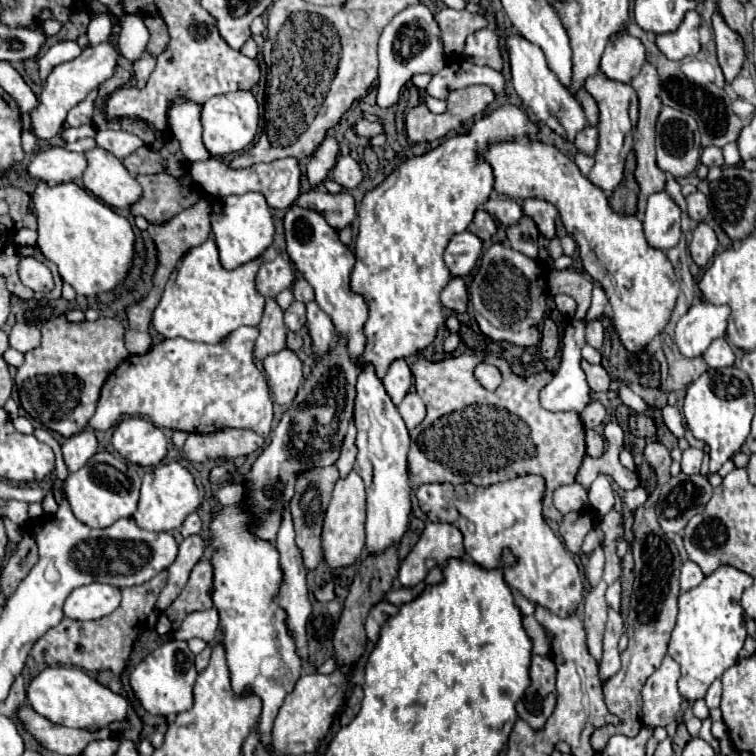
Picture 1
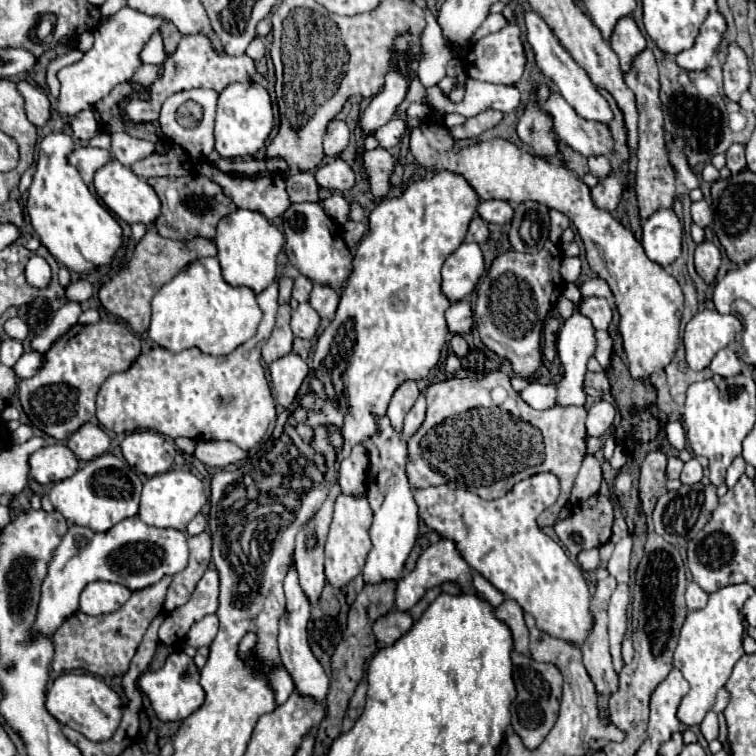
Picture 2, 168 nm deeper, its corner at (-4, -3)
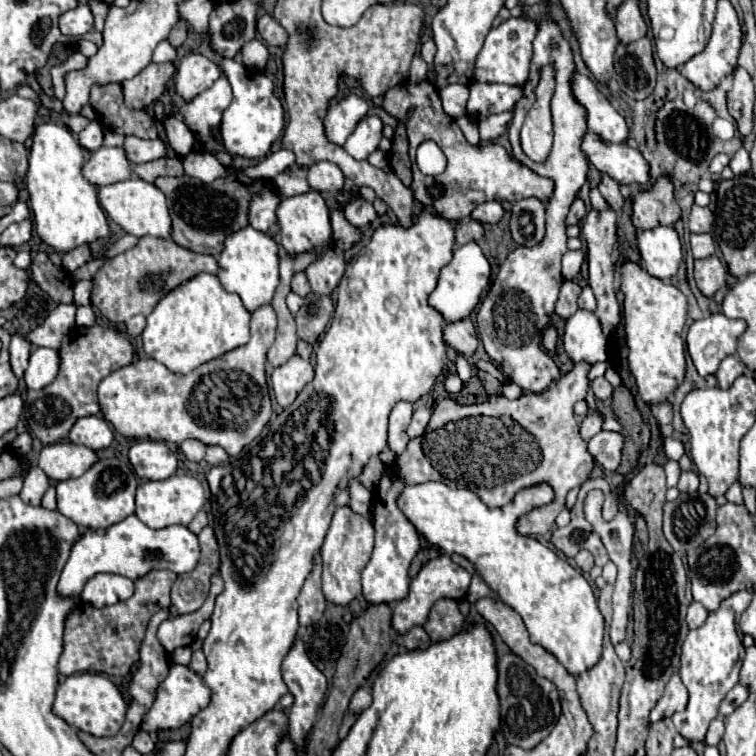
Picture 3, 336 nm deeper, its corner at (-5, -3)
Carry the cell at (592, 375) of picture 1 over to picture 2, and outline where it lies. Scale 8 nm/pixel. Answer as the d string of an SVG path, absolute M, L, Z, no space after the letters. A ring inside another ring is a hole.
M587 371L585 385L595 387L595 389L601 389L601 391L609 391L609 381L607 381L607 375L605 373L591 373L591 371Z

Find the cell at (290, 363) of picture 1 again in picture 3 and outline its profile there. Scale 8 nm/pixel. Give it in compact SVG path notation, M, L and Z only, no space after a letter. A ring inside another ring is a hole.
M300 355L290 357L284 365L276 367L272 373L272 387L278 405L290 407L298 393L314 379L314 367Z

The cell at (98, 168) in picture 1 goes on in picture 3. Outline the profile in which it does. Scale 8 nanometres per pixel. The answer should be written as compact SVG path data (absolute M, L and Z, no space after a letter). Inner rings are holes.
M128 179L128 181L120 181L114 185L106 185L98 191L98 199L102 209L106 211L106 215L118 223L126 233L136 235L136 237L158 237L158 239L170 239L172 233L172 219L168 213L168 205L166 205L166 197L164 193L152 185L146 183L142 179Z

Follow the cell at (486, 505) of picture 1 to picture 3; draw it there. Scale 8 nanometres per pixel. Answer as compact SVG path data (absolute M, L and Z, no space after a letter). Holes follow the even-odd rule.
M430 481L422 485L406 485L402 493L398 495L396 503L398 503L398 509L404 513L404 517L414 525L418 535L422 535L430 545L440 547L444 553L464 555L470 563L474 563L480 577L500 597L500 601L512 607L522 617L530 633L530 641L544 647L566 667L570 675L578 677L580 673L592 669L602 657L604 617L598 611L592 587L582 577L582 573L574 569L570 563L566 563L564 559L560 559L556 551L516 531L518 517L522 517L526 511L532 511L534 507L550 503L552 499L554 499L552 487L546 487L546 483L542 483L538 487L522 489L508 505L500 509L488 509L470 489L452 489L452 487L446 487L444 483Z

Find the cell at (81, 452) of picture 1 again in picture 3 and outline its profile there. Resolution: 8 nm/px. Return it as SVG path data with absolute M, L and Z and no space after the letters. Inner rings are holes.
M88 415L88 417L80 417L74 427L70 429L70 441L76 445L86 445L94 451L106 449L112 443L114 435L112 429L108 425L106 419L96 417L96 415Z

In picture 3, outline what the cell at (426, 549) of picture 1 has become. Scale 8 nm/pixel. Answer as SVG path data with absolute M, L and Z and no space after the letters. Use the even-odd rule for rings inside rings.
M440 555L436 559L430 559L422 569L420 573L412 579L410 583L410 593L406 599L398 601L392 605L392 627L398 635L404 635L406 631L410 631L412 627L416 625L424 625L426 619L428 619L428 613L432 609L432 605L446 597L446 599L454 599L454 601L460 601L460 599L466 599L466 593L468 593L468 587L470 587L470 573L456 565L448 555Z

